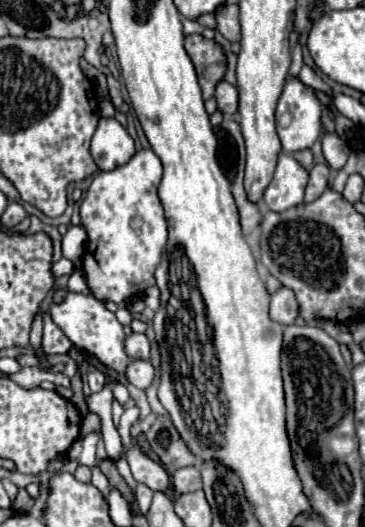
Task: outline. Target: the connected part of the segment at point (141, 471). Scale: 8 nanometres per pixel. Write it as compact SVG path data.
M139 448L127 450L127 462L131 468L131 474L137 482L149 486L153 492L165 492L169 486L169 474L165 468L151 460L147 454L143 454Z

